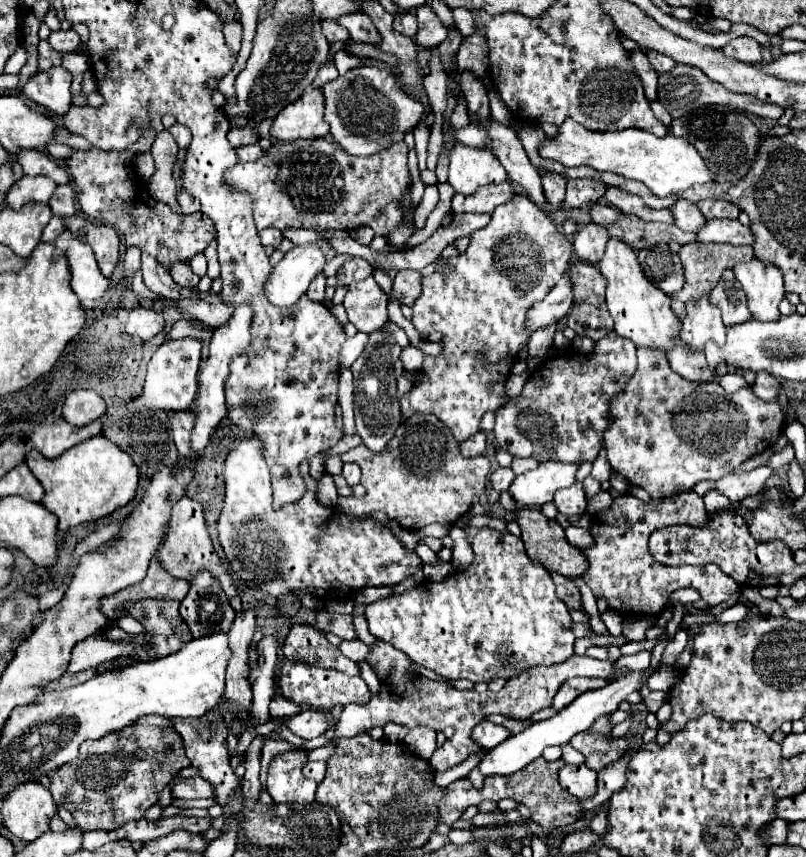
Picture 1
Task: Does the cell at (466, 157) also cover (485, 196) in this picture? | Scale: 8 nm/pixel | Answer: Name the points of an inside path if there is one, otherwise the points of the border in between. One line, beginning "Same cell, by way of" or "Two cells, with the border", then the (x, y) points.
Two cells, with the border (455, 193), (471, 195), (474, 194), (481, 186), (487, 186), (487, 184), (503, 183), (504, 181), (508, 180)

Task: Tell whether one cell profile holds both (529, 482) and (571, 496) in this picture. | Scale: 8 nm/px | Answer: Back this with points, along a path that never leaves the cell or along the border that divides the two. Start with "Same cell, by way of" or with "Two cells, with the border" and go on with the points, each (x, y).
Two cells, with the border (553, 501), (556, 491), (562, 490), (566, 487), (571, 487), (577, 480)

